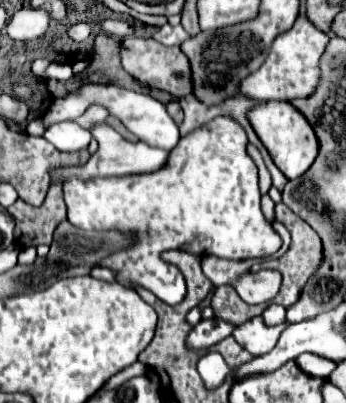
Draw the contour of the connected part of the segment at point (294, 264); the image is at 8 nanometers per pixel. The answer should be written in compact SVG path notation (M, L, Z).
M282 202L276 204L276 220L282 222L282 224L288 228L288 232L290 232L290 236L292 236L290 248L286 250L284 256L258 262L258 264L254 264L250 270L256 272L256 270L260 270L260 268L274 268L274 270L280 270L280 268L282 268L282 290L280 290L278 296L276 296L271 303L290 306L290 304L294 304L294 302L298 300L298 296L300 296L300 292L302 292L306 280L314 274L314 270L316 270L318 264L322 262L322 256L318 254L318 246L316 246L316 262L312 262L312 244L314 244L314 240L318 242L318 234L316 234L306 222L302 222L302 220L300 220L286 204L282 204Z

